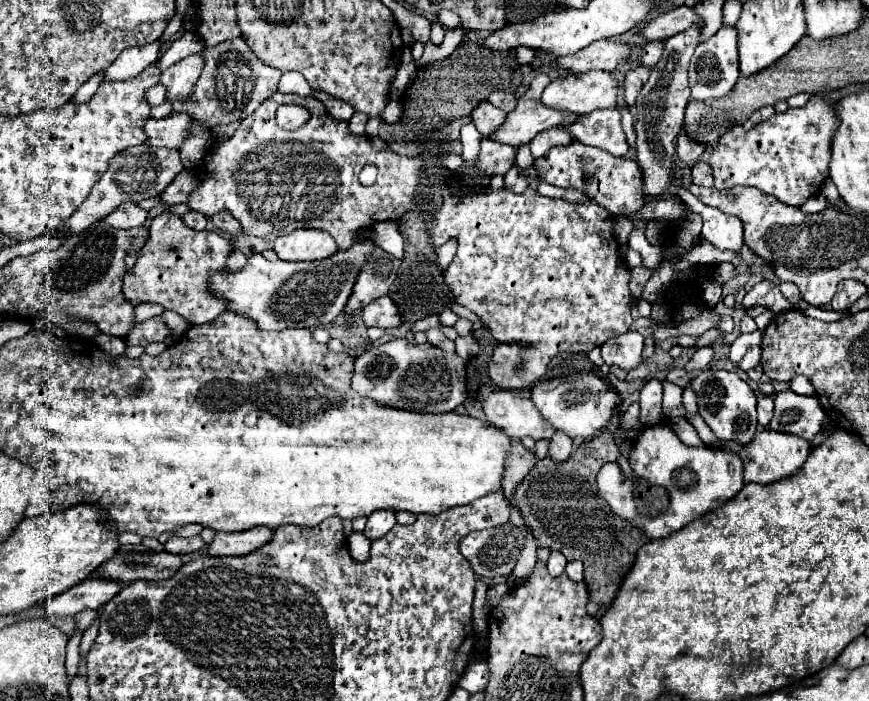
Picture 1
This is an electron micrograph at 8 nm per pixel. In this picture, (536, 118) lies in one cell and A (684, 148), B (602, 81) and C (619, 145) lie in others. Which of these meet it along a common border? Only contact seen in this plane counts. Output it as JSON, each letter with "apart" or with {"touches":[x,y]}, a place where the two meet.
{"A":"apart","B":{"touches":[551,107]},"C":{"touches":[570,122]}}

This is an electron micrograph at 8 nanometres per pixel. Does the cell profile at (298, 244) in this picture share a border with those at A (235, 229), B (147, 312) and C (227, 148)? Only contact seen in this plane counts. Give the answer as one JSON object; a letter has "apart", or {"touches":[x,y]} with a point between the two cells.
{"A":"apart","B":"apart","C":{"touches":[312,228]}}

